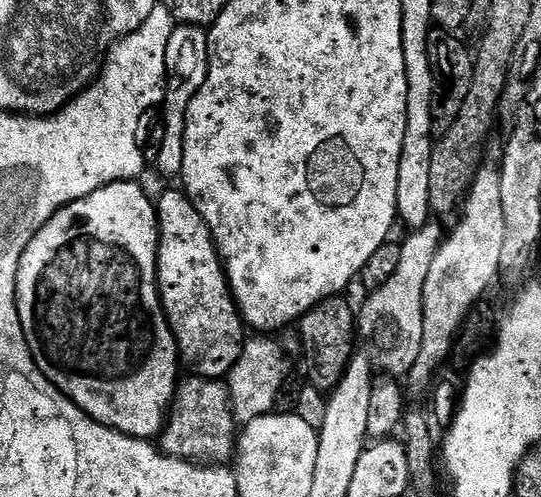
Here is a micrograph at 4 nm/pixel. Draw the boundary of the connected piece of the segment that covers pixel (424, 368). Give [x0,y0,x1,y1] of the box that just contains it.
[408,167,504,389]

